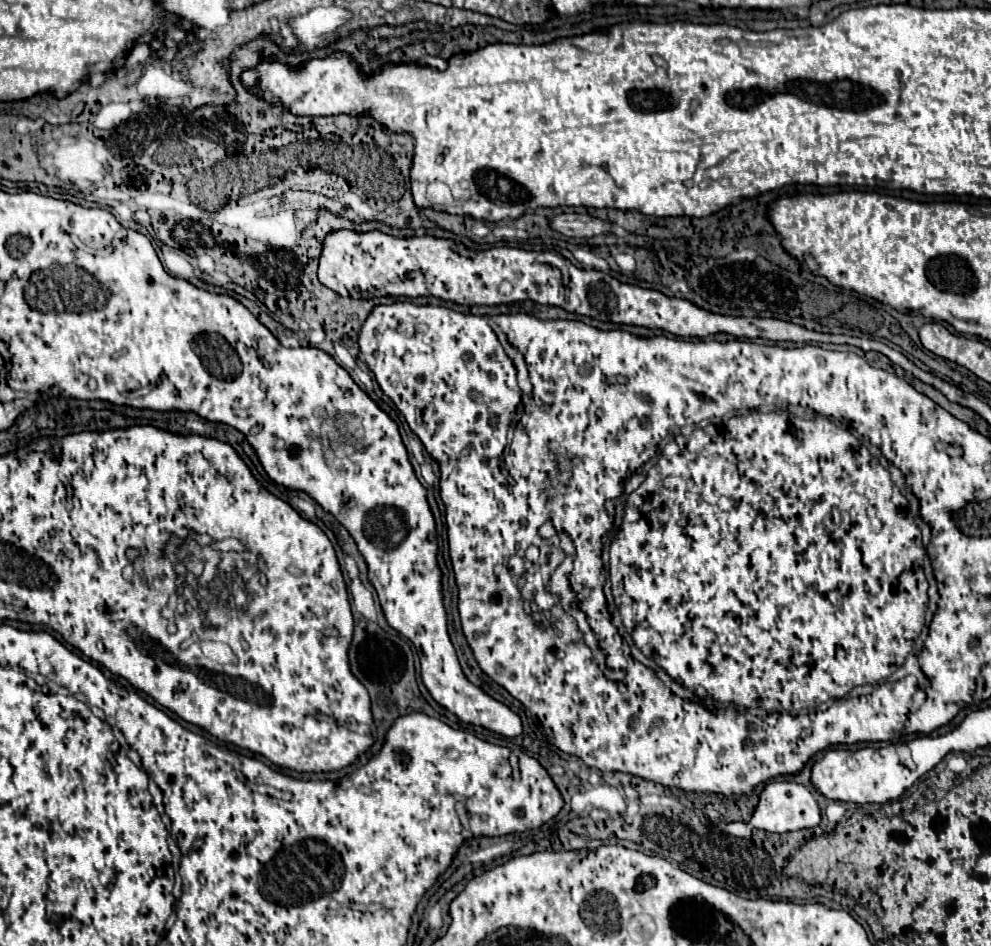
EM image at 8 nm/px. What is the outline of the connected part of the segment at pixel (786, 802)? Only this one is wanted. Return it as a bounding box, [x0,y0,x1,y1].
[750,780,822,832]

